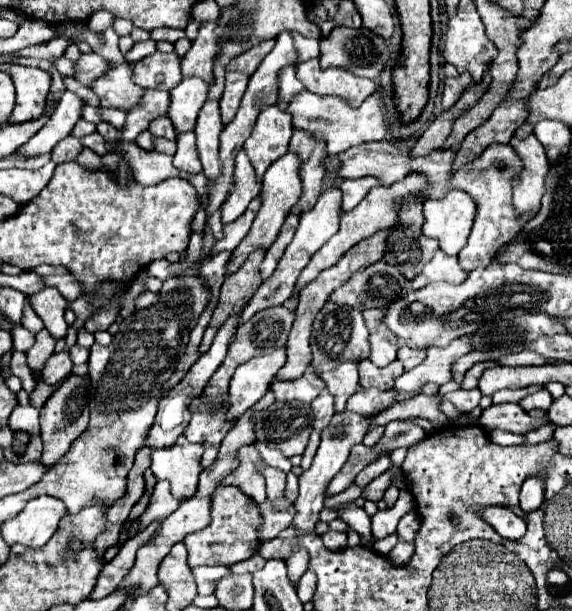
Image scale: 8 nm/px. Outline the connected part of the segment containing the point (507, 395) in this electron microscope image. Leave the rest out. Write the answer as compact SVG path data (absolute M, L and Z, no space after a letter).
M529 386L529 388L519 388L519 390L501 390L493 394L493 404L503 404L503 402L519 402L525 396L541 390L543 386Z

